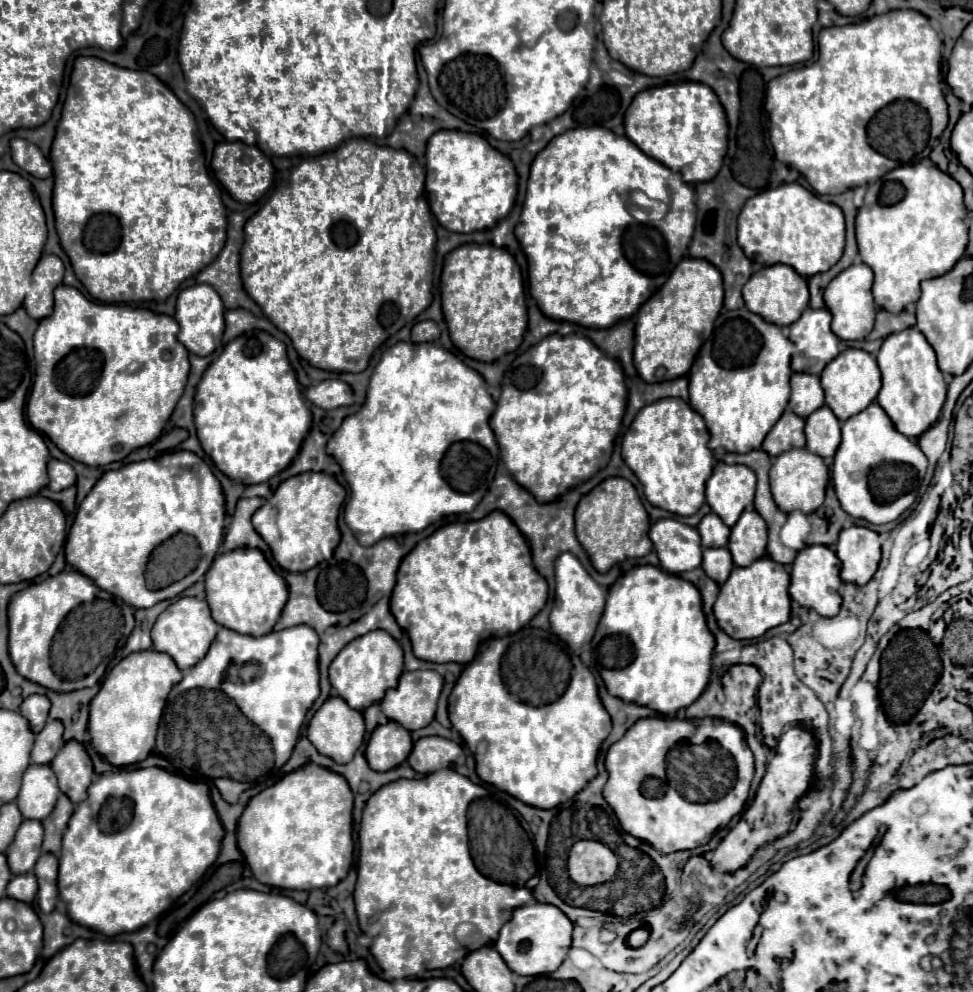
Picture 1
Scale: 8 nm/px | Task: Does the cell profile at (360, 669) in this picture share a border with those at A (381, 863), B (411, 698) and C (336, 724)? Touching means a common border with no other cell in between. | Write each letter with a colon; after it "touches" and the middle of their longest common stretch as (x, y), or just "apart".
A: apart
B: touches (393, 686)
C: touches (347, 702)

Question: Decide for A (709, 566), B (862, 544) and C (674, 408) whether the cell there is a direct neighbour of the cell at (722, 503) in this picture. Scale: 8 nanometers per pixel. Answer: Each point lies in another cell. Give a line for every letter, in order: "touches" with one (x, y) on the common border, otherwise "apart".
A: apart
B: apart
C: touches (706, 481)

